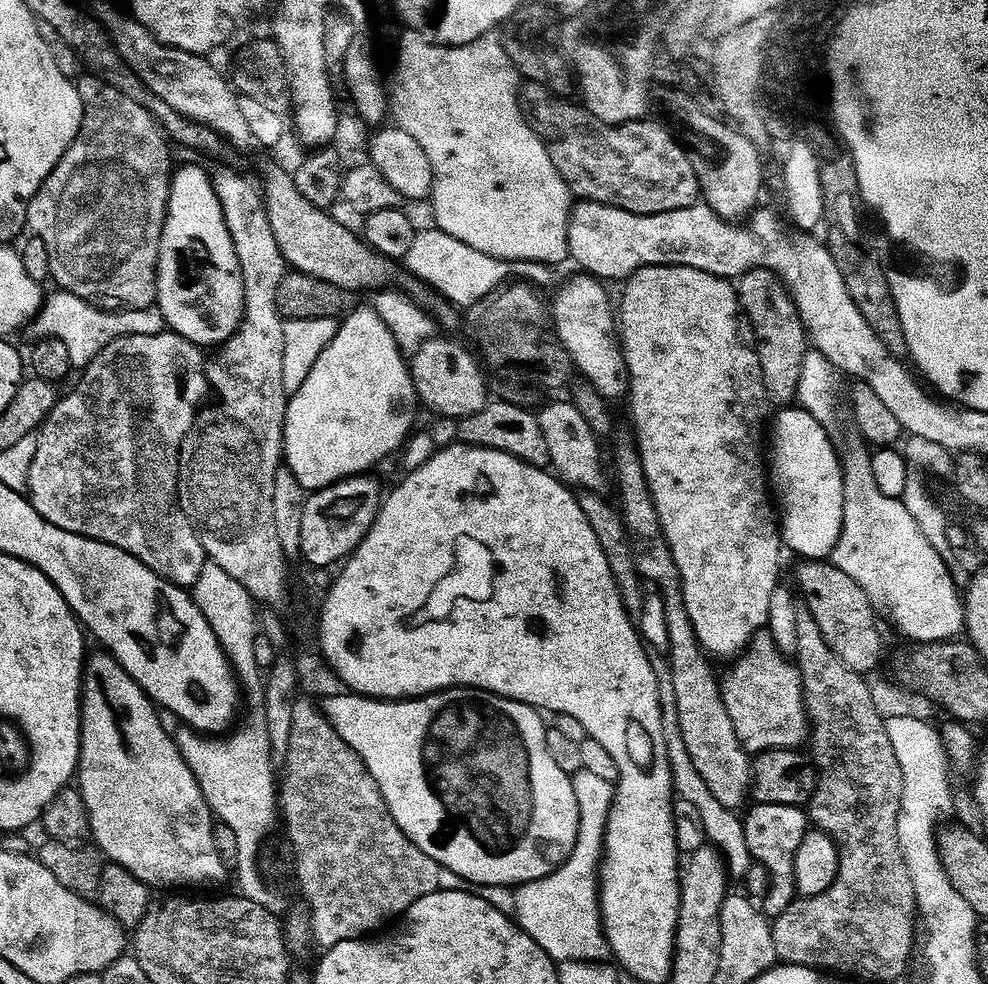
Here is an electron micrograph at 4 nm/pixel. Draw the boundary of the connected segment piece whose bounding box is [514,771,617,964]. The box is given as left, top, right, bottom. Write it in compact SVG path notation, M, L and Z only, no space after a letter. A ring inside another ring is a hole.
M578 772L572 777L574 798L578 798L578 842L570 854L570 858L558 870L554 870L546 878L535 880L529 884L521 884L515 889L516 913L514 919L520 929L546 954L550 959L565 964L566 962L604 962L609 959L610 949L604 936L604 921L600 919L600 862L604 858L604 835L610 818L612 803L616 801L617 789L610 782L598 778L589 772Z

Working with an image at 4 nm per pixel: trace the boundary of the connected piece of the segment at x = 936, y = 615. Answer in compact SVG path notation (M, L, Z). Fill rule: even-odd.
M855 442L844 450L842 454L842 467L844 469L844 525L842 534L832 551L831 559L850 578L858 582L858 586L868 588L868 572L872 572L874 600L881 609L889 608L892 611L892 620L909 636L909 641L917 644L938 644L951 641L965 631L964 627L964 601L962 592L956 589L952 581L952 572L944 564L937 550L930 546L926 535L918 522L914 520L910 511L904 505L903 499L887 497L879 489L875 481L873 453L863 443Z

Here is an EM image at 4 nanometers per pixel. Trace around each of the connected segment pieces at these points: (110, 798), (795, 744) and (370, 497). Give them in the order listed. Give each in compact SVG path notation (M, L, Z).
M96 650L96 653L89 655L87 657L86 663L84 665L84 678L82 681L82 719L80 721L80 767L78 769L78 789L81 795L84 796L85 806L88 810L88 818L91 824L91 835L96 838L95 847L99 849L101 853L105 856L108 855L107 859L114 864L121 864L126 870L130 870L130 874L134 874L138 879L144 884L149 886L157 886L156 884L161 884L162 887L168 888L171 884L204 884L207 880L220 880L226 875L226 869L224 868L222 862L220 861L219 855L214 846L214 817L212 815L212 809L208 807L206 798L202 794L202 790L198 786L198 782L194 778L194 774L190 770L190 766L186 766L186 762L182 758L180 753L180 747L176 744L173 733L167 732L166 729L160 725L161 713L158 711L155 704L153 704L151 698L145 694L145 692L138 686L138 682L134 682L134 678L130 678L130 674L126 674L124 667L112 656L112 653L105 652L103 650Z
M767 630L759 632L733 664L736 665L722 676L722 691L730 722L734 722L734 734L738 734L738 742L742 742L750 754L799 749L800 743L803 740L805 743L810 736L800 669L778 650L771 632Z
M372 474L351 476L348 480L321 488L319 492L311 493L307 497L303 515L301 554L305 561L309 560L313 569L331 569L347 561L356 547L368 536L382 503L380 484L374 477Z

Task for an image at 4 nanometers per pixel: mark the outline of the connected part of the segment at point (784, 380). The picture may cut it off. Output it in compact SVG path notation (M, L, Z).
M769 267L753 268L749 273L739 278L735 285L737 296L740 298L740 307L743 315L752 319L752 328L756 331L754 351L760 357L760 369L764 379L764 389L768 391L769 401L776 406L788 406L796 400L799 383L802 382L802 362L806 362L806 354L810 350L810 333L803 324L802 318L796 309L795 302L788 292L784 281Z

